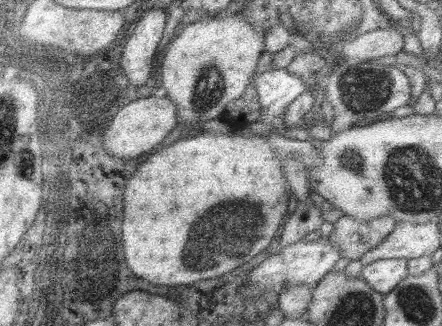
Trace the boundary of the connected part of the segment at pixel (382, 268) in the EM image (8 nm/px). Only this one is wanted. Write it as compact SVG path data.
M386 258L365 264L359 273L361 280L382 295L387 294L406 275L404 258Z

